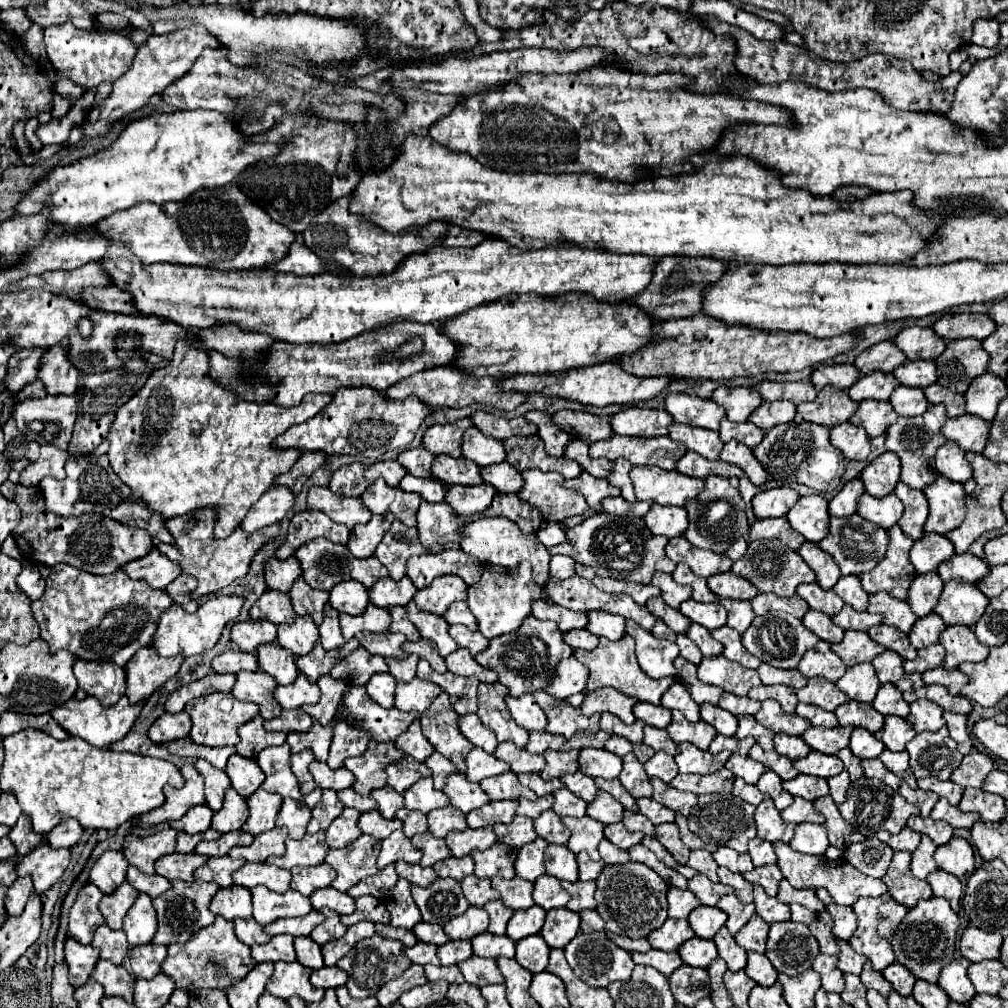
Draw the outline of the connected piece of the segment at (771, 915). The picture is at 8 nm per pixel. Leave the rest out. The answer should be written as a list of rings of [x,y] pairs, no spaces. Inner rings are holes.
[[[755,885],[755,909],[757,913],[767,921],[767,923],[775,923],[775,921],[787,921],[791,919],[791,911],[789,905],[781,903],[777,897],[769,897],[765,893],[765,889],[761,889],[761,885]]]

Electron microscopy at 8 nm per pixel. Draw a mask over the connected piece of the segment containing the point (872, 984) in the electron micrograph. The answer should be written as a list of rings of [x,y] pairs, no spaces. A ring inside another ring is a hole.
[[[867,961],[867,963],[863,965],[863,971],[861,971],[859,977],[861,977],[861,981],[863,981],[863,985],[865,985],[867,989],[875,989],[875,991],[879,991],[883,997],[889,995],[891,985],[885,981],[885,977],[883,977],[879,971],[875,971],[875,969],[871,967],[871,961]]]

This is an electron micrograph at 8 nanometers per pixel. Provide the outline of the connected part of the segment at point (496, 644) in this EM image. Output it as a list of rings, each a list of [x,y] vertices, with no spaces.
[[[529,615],[515,633],[491,639],[491,645],[483,653],[479,653],[475,661],[487,669],[497,671],[499,681],[509,687],[511,697],[521,697],[543,689],[547,681],[551,681],[555,665],[571,655],[573,649],[563,641],[563,633],[553,621],[539,621],[537,617]]]

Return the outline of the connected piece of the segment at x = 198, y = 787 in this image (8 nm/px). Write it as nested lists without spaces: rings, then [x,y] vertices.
[[[185,761],[181,767],[181,773],[185,777],[185,787],[165,787],[165,805],[159,809],[153,809],[151,813],[145,813],[143,817],[137,817],[135,823],[139,825],[157,825],[163,821],[181,819],[191,807],[205,803],[205,781],[201,773],[197,773],[193,761]]]

